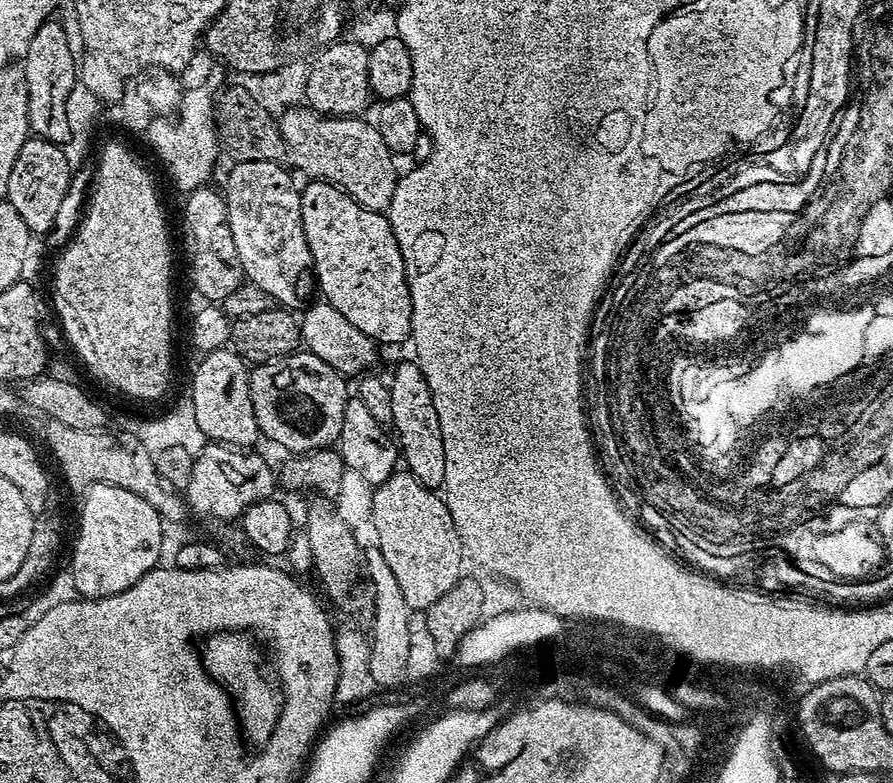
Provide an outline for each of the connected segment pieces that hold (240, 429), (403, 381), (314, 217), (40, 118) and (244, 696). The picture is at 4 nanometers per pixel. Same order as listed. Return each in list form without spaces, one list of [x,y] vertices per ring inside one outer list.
[[[228,346],[207,353],[202,360],[204,361],[197,366],[190,385],[199,429],[208,442],[227,444],[236,450],[251,449],[252,443],[258,438],[261,439],[262,433],[254,418],[248,381],[249,365],[244,357]]]
[[[415,362],[400,364],[390,375],[390,402],[394,406],[391,427],[398,441],[398,452],[403,467],[422,486],[433,490],[443,489],[446,478],[446,449],[442,447],[442,426],[438,426],[438,410],[434,410],[434,398],[426,378]]]
[[[308,180],[305,185],[300,188],[302,230],[306,234],[306,246],[310,246],[318,292],[324,295],[321,297],[377,345],[400,344],[403,340],[405,343],[412,335],[412,303],[402,250],[398,246],[398,238],[394,238],[387,215],[363,208],[353,196],[347,196],[341,188],[335,188],[325,180]]]
[[[59,22],[43,24],[30,38],[28,51],[22,57],[28,91],[28,127],[33,137],[64,146],[72,139],[73,130],[67,118],[66,102],[78,83],[78,56],[70,50],[66,30]]]
[[[239,632],[213,634],[203,641],[202,659],[209,676],[230,693],[243,735],[247,739],[249,736],[256,746],[263,746],[280,721],[282,692],[273,681],[273,685],[268,681],[268,676],[260,665],[260,652],[255,643],[257,641],[251,635]]]

